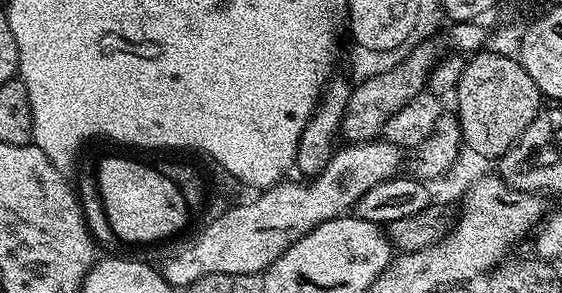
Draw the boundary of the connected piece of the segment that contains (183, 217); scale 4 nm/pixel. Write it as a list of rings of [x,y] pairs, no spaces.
[[[108,156],[96,168],[96,188],[100,191],[100,204],[104,207],[104,216],[112,227],[112,232],[128,244],[152,244],[155,240],[164,240],[184,228],[190,216],[190,210],[174,182],[160,172],[159,167],[151,168],[140,160],[127,160],[124,156]]]

